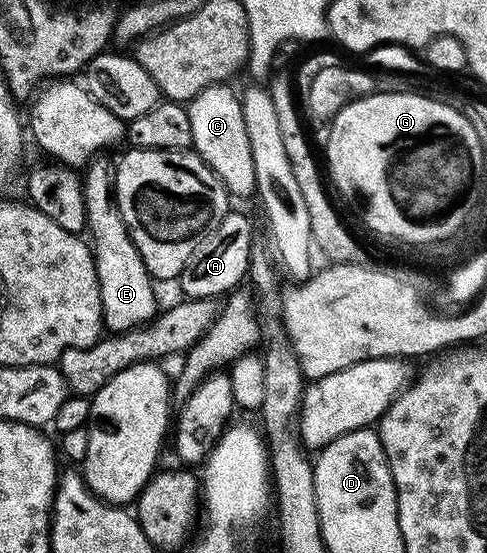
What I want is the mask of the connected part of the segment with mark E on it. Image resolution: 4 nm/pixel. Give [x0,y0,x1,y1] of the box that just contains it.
[83,162,158,333]

